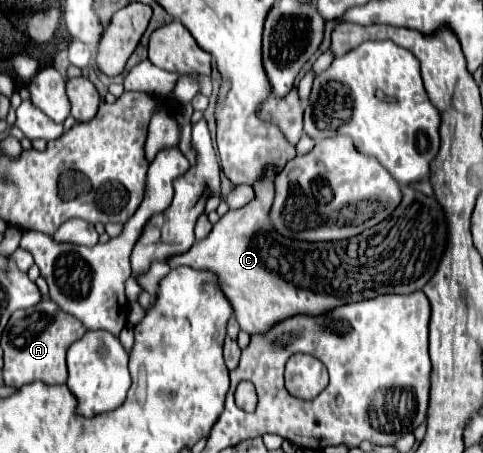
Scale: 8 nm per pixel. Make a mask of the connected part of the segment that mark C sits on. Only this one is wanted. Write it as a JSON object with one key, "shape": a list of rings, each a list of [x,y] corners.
{"shape":[[[268,165],[254,181],[256,197],[248,205],[230,209],[206,239],[196,241],[188,253],[168,259],[172,269],[188,265],[214,271],[220,277],[224,295],[232,303],[234,317],[248,335],[268,333],[276,323],[294,315],[326,315],[336,307],[364,301],[366,293],[368,299],[386,293],[414,293],[436,273],[448,245],[448,221],[436,197],[402,187],[402,201],[392,215],[362,235],[352,237],[352,249],[348,247],[350,241],[282,241],[268,221],[274,175],[276,169]]]}

